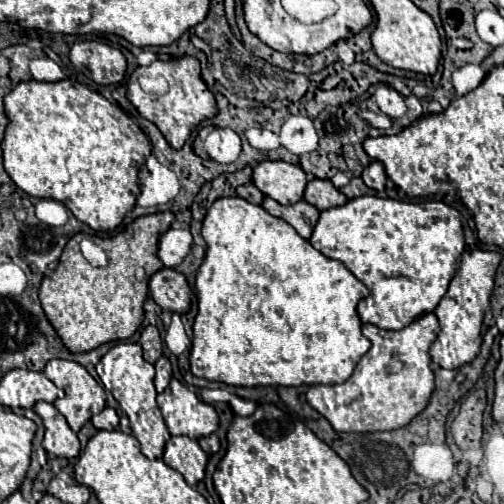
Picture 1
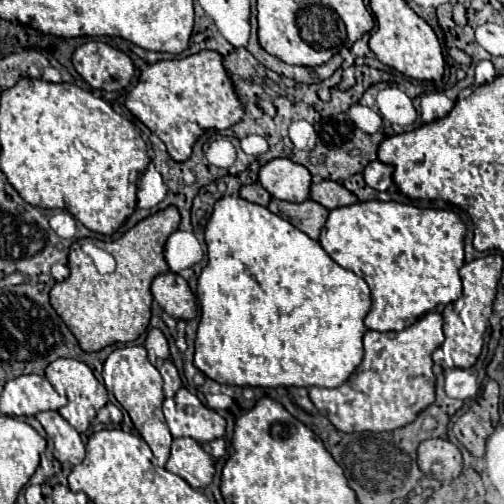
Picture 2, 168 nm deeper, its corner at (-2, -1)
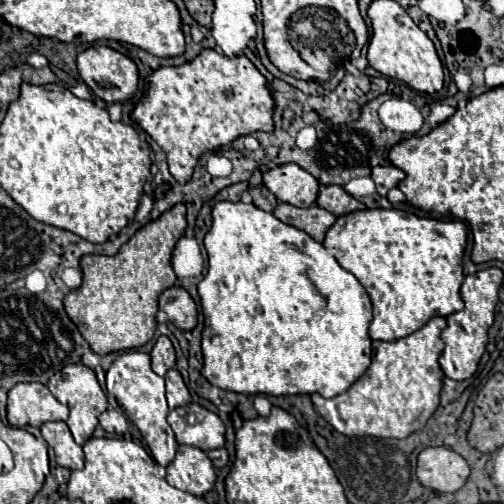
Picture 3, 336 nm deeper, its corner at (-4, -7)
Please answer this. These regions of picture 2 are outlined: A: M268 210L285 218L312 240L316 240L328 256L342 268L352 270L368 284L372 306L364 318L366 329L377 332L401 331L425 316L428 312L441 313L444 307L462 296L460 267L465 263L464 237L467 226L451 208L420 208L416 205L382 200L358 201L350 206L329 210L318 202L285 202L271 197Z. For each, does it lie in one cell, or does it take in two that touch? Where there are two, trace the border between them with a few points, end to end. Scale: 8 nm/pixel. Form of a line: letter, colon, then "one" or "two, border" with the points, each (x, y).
A: two, border (329, 211), (323, 226), (317, 240)

